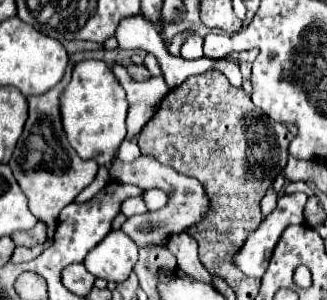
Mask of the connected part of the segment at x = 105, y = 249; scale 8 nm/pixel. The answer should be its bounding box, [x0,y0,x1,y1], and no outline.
[84,231,138,281]

